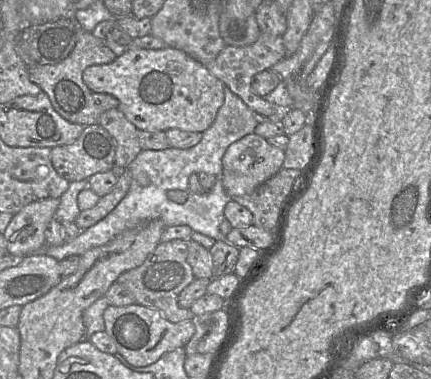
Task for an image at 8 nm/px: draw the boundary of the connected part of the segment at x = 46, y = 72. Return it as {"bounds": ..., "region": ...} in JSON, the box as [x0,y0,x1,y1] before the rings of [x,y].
{"bounds":[27,32,118,127],"region":[[[82,32],[73,51],[62,62],[55,65],[45,65],[27,68],[31,82],[38,85],[41,92],[45,93],[55,111],[70,123],[84,127],[96,125],[102,113],[110,109],[117,109],[118,100],[109,94],[95,93],[83,82],[83,72],[93,65],[106,65],[112,63],[117,56],[105,45],[103,40],[89,32]]]}

